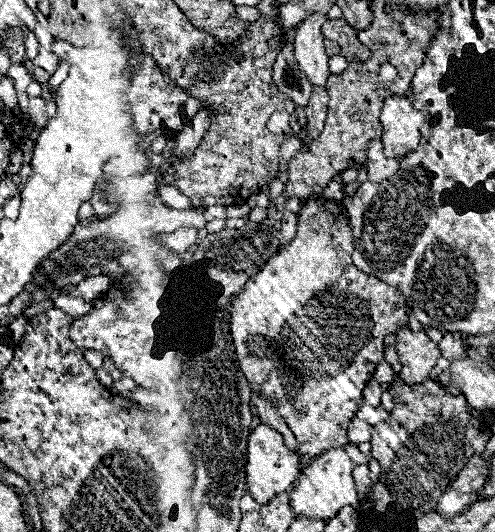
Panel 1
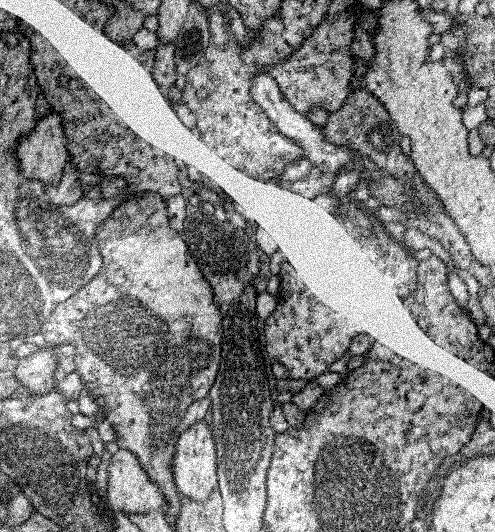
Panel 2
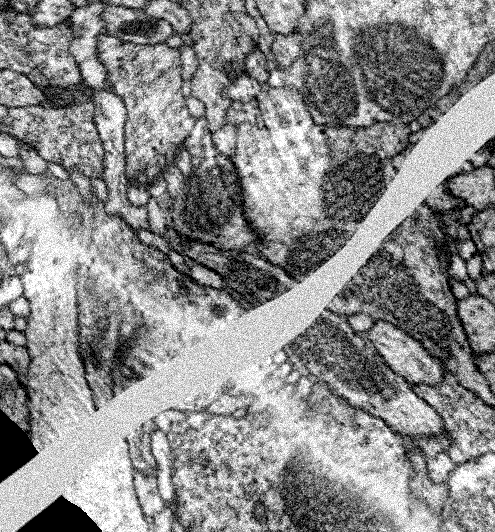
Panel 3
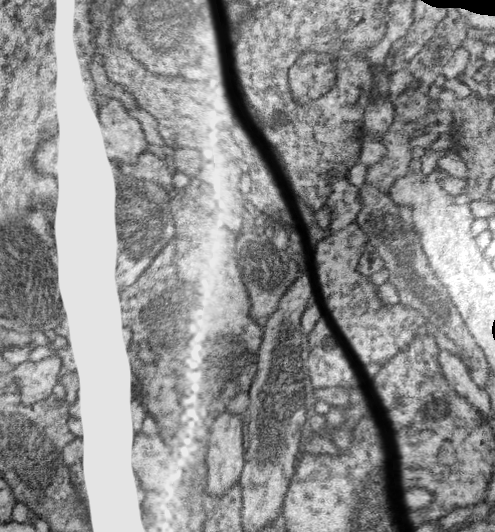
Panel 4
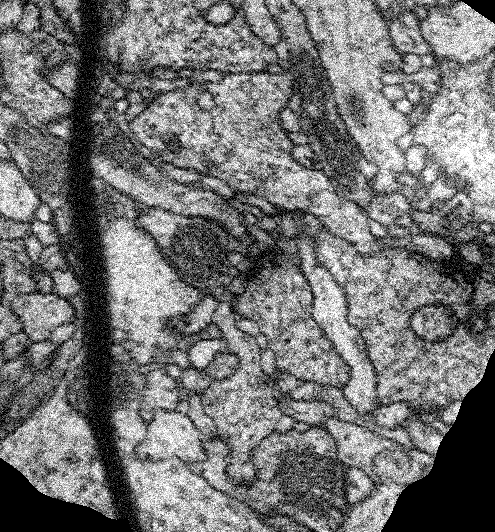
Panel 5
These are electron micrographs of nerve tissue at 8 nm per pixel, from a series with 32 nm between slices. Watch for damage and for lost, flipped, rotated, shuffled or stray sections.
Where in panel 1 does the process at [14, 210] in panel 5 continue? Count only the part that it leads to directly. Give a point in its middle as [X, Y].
[326, 486]

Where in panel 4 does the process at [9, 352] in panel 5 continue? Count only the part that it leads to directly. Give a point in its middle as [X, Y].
[0, 381]

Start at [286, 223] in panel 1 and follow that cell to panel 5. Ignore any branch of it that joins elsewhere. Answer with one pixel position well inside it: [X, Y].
[194, 323]

